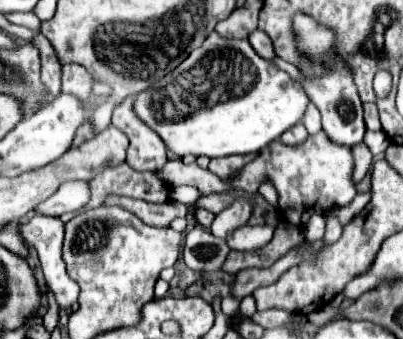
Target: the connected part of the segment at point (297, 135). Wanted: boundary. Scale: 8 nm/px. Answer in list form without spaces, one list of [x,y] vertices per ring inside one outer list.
[[[296,124],[296,126],[290,128],[288,132],[284,132],[280,140],[282,140],[284,144],[302,144],[302,140],[306,140],[306,138],[308,138],[306,128],[304,128],[302,124]]]

